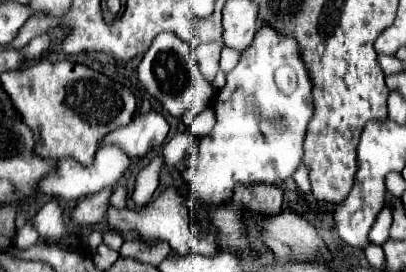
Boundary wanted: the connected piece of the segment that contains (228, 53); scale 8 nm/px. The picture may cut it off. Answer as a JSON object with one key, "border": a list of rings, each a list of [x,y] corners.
{"border":[[[223,48],[223,52],[221,52],[221,70],[227,74],[235,68],[237,62],[239,62],[239,52],[235,52],[233,48]]]}

